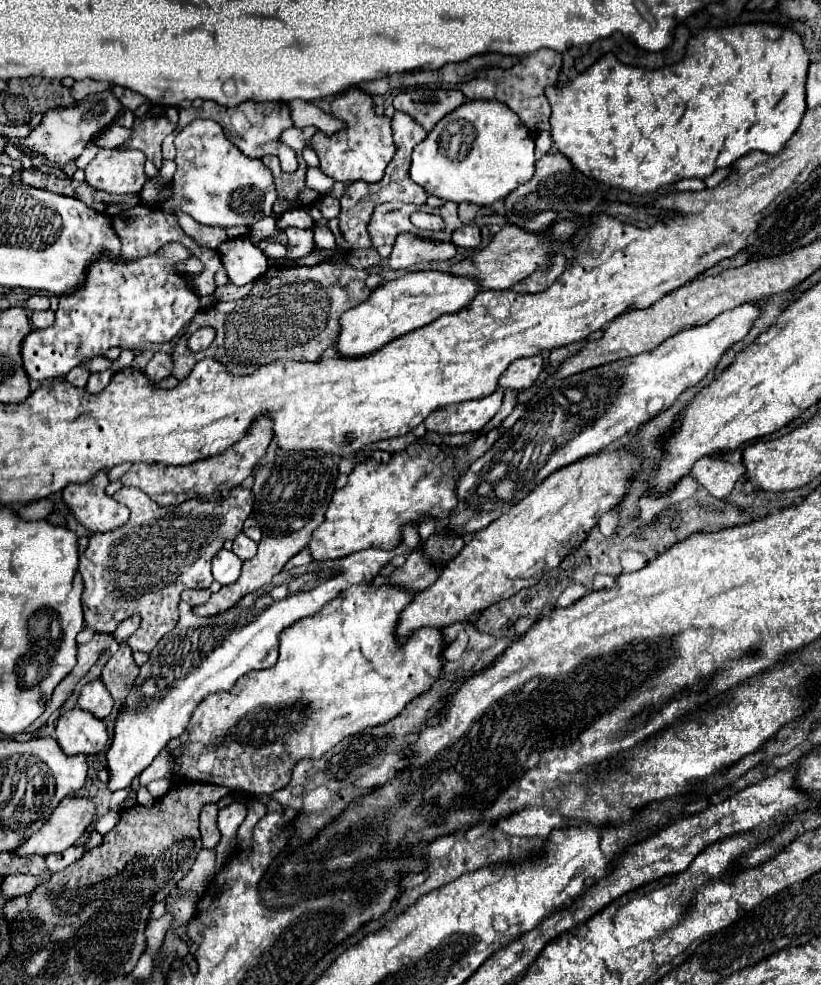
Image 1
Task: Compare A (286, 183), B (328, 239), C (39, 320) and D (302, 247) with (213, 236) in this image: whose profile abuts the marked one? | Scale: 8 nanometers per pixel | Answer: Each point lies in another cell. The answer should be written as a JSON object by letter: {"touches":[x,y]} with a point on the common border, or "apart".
{"A":"apart","B":"apart","C":"apart","D":"apart"}

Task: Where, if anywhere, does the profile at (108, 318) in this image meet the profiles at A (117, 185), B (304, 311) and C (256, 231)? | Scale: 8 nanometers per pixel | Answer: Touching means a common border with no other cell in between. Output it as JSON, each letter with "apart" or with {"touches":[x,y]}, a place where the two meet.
{"A":"apart","B":{"touches":[190,321]},"C":"apart"}

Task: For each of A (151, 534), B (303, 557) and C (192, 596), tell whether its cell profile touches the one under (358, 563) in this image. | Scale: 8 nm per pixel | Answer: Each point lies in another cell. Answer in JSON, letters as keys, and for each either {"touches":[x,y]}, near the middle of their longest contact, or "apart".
{"A":{"touches":[171,629]},"B":{"touches":[298,566]},"C":{"touches":[186,603]}}

